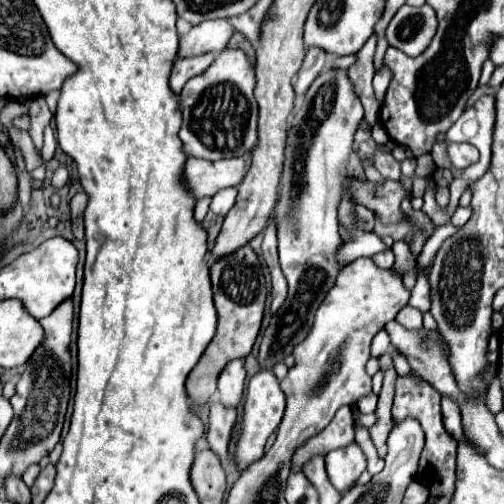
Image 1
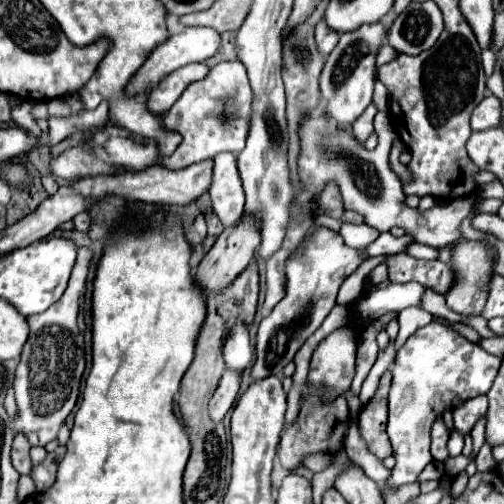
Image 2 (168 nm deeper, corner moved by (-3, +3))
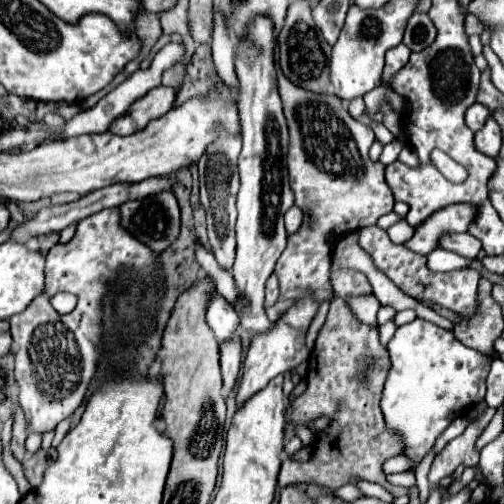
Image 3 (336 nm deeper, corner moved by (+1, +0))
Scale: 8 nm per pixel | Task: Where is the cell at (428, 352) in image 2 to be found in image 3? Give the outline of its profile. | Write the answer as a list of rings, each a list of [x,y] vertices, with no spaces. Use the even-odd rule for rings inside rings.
[[[416,318],[410,324],[398,326],[388,344],[388,350],[392,358],[392,370],[388,374],[384,396],[382,396],[382,412],[386,416],[388,428],[402,436],[406,444],[404,454],[410,456],[414,464],[418,464],[454,418],[468,414],[478,402],[484,400],[486,376],[488,376],[492,358],[464,346],[452,332],[422,318]]]

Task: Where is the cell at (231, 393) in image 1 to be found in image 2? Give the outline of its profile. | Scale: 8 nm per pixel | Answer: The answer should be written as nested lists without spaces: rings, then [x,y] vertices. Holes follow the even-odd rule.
[[[236,323],[224,343],[224,361],[234,373],[242,373],[252,361],[252,345],[248,339],[248,329],[242,323]]]

